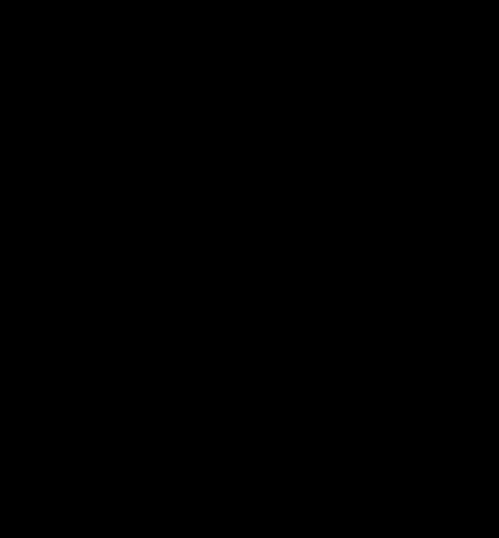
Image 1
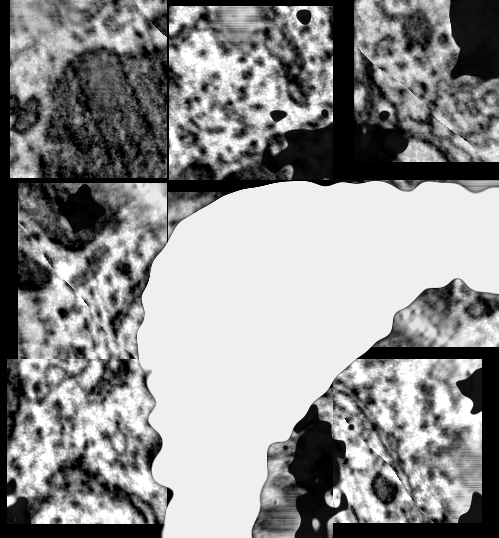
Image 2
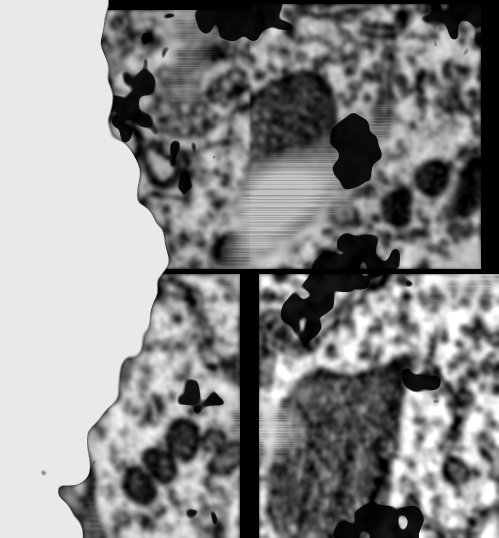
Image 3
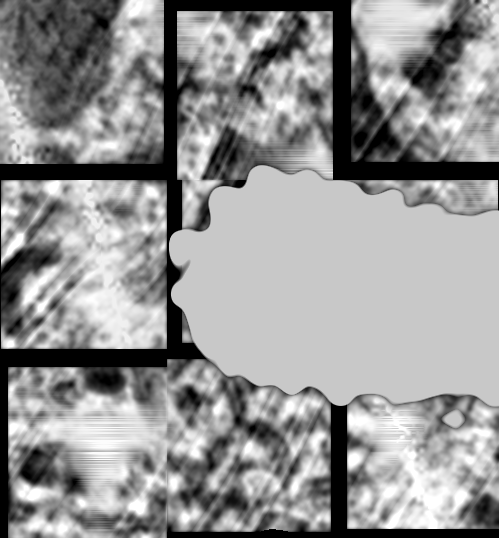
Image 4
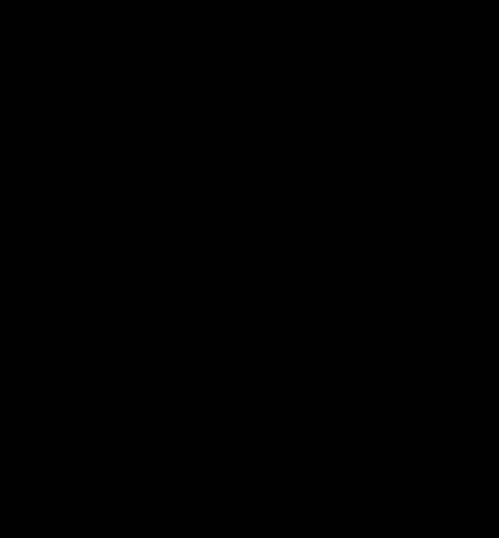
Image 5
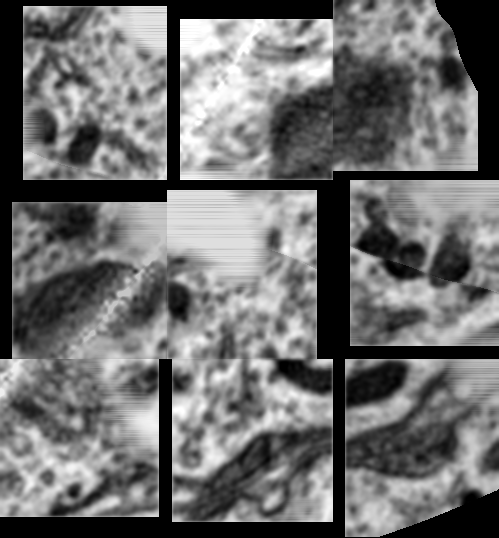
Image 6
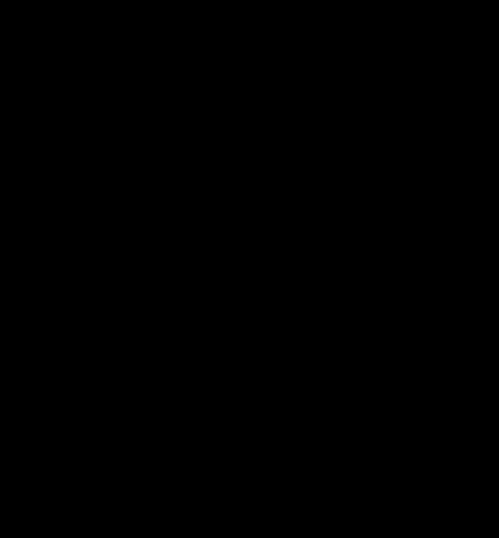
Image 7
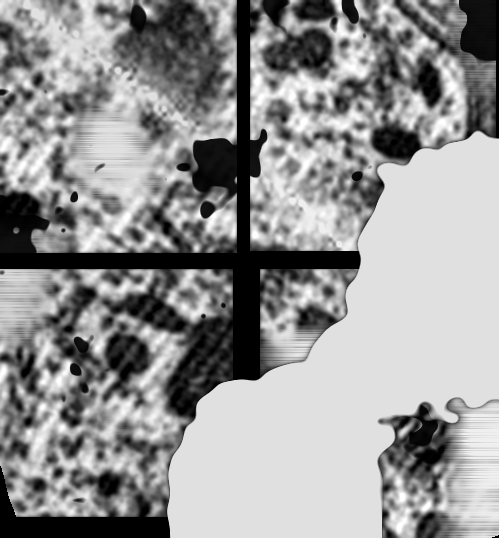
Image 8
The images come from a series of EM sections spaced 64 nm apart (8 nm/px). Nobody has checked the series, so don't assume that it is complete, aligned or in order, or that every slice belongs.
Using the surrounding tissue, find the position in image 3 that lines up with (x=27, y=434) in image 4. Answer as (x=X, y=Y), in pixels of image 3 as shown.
(x=428, y=146)

